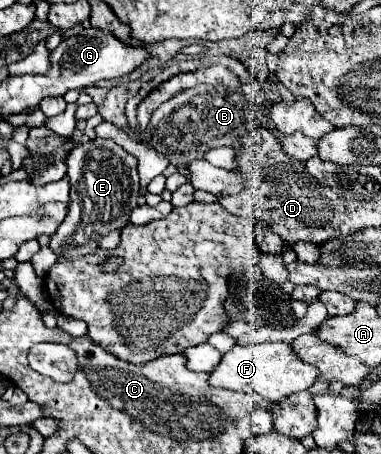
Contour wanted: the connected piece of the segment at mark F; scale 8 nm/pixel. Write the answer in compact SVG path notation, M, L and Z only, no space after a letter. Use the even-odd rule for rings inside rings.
M262 343L248 347L234 345L210 373L210 385L244 393L254 391L268 401L282 401L292 393L308 389L316 381L316 375L318 369L300 361L286 343Z

